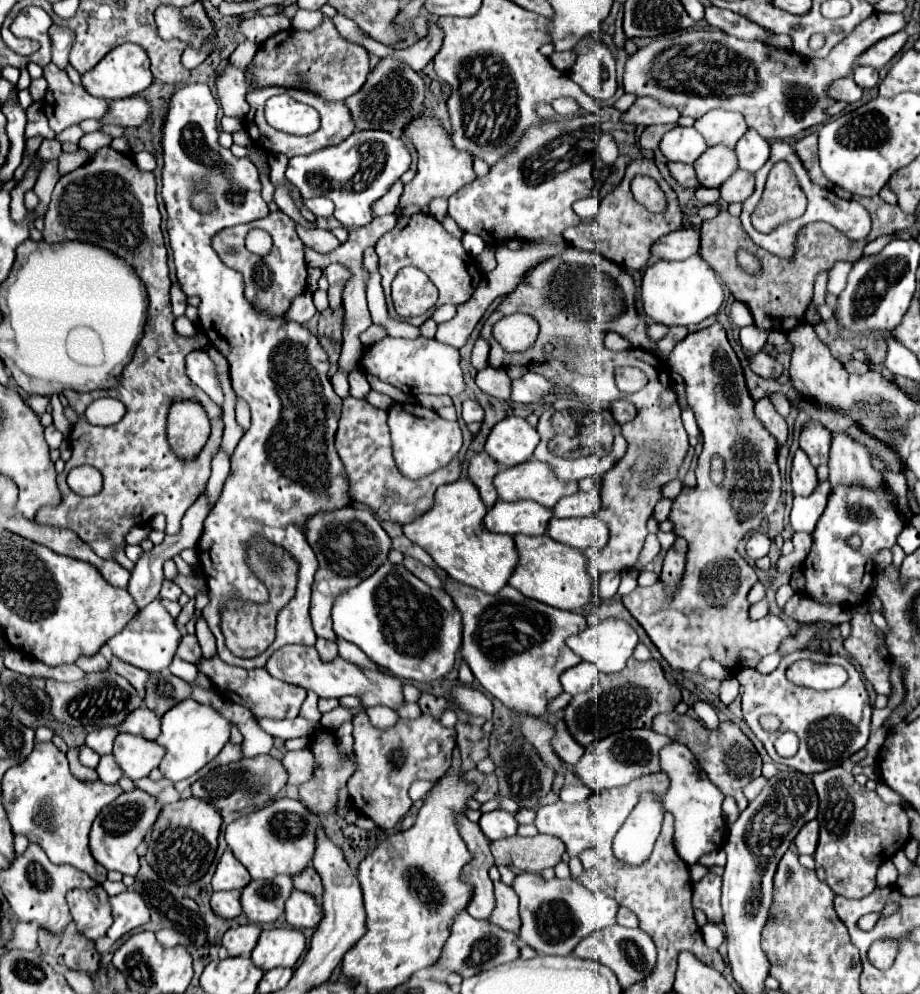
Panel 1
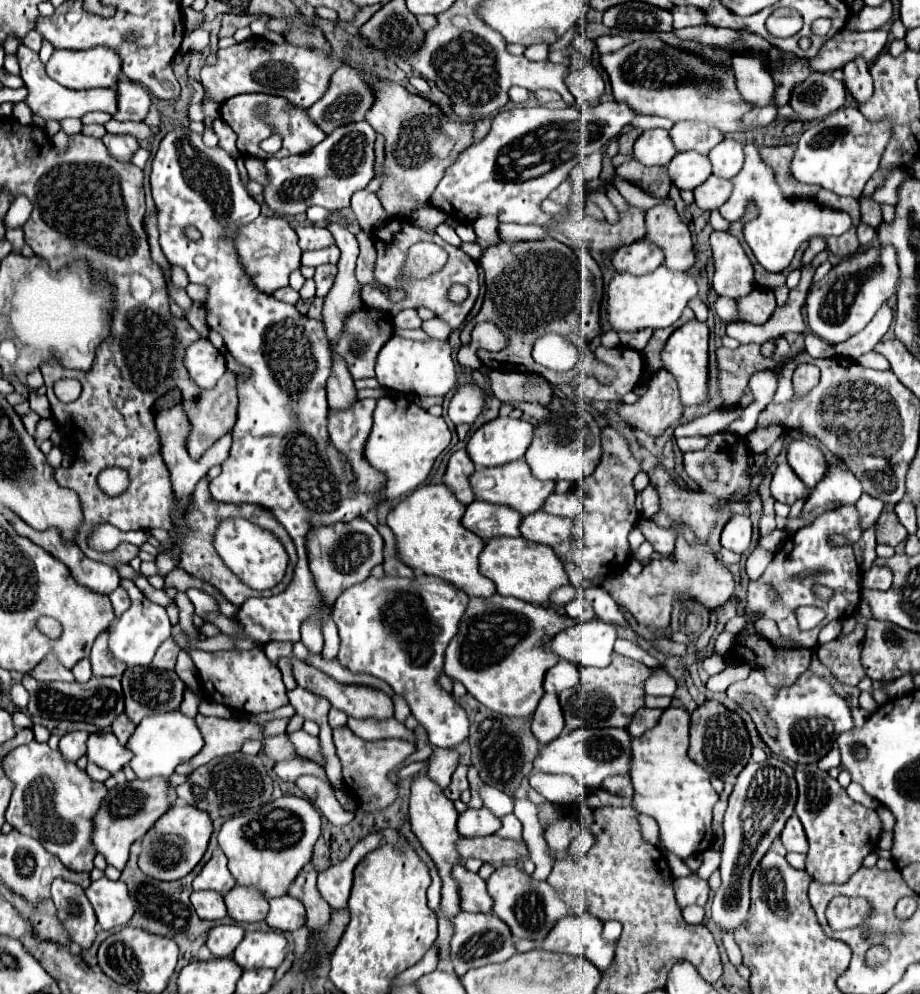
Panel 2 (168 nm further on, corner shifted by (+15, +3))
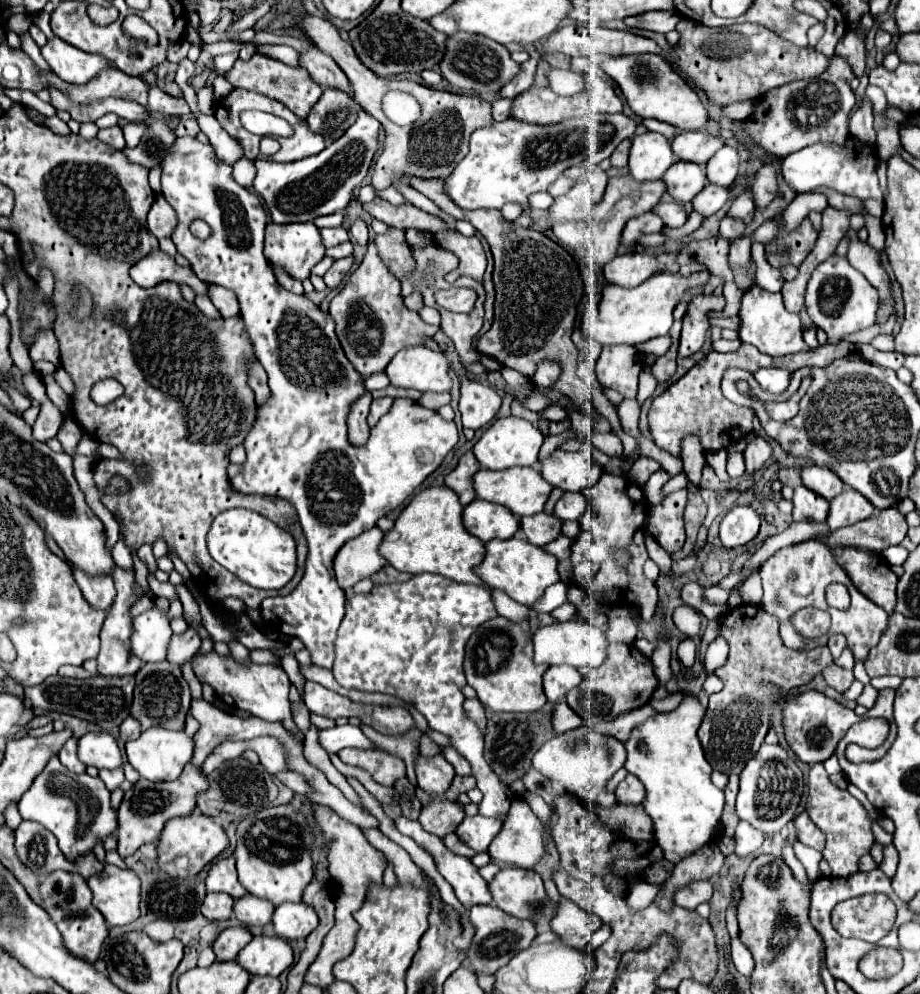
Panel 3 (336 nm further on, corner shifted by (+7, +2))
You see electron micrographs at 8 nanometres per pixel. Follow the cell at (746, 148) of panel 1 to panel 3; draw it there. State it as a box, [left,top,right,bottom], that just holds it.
[707,146,739,186]

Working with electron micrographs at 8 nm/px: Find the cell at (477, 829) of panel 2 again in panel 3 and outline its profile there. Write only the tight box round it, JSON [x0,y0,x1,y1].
[457,814,503,852]

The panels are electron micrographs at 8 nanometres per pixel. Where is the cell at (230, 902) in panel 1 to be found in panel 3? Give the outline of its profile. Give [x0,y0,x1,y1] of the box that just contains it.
[201,892,233,922]

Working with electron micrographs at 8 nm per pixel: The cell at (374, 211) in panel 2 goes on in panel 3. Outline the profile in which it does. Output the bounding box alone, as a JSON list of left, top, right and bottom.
[363,200,447,232]

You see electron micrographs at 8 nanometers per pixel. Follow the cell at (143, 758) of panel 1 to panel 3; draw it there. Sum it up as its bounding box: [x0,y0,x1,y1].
[79,732,123,770]

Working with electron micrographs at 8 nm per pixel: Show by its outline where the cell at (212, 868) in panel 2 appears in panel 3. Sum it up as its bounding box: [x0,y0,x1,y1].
[205,856,247,900]

